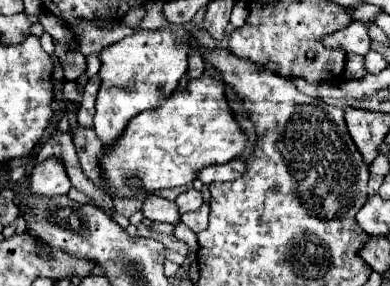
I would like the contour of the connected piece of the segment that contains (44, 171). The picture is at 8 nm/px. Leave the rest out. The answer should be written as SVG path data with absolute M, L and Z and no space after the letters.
M46 160L32 170L30 176L30 194L38 194L42 198L54 198L58 194L68 194L70 180L56 160Z

